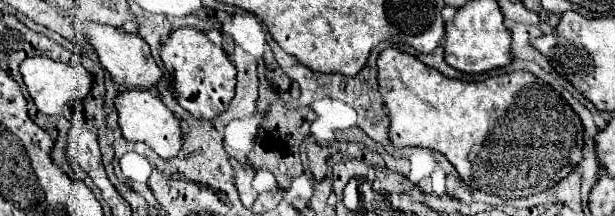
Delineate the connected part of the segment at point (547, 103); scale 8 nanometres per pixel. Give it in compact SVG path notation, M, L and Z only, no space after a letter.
M385 48L377 58L377 84L379 84L379 92L383 96L383 104L385 104L385 110L387 110L387 116L389 116L389 132L387 132L389 142L395 148L421 146L421 148L431 148L431 150L441 152L457 168L461 180L469 188L481 190L485 194L495 194L495 196L501 196L501 198L525 198L525 196L531 196L531 194L539 194L539 192L555 186L559 180L563 180L581 160L583 126L579 122L579 116L571 110L571 106L553 88L549 88L545 82L541 82L537 76L533 76L529 72L513 72L513 74L505 74L505 76L493 76L493 78L487 78L487 80L481 80L481 82L465 82L465 80L445 78L435 68L425 66L415 56L399 52L397 48Z

